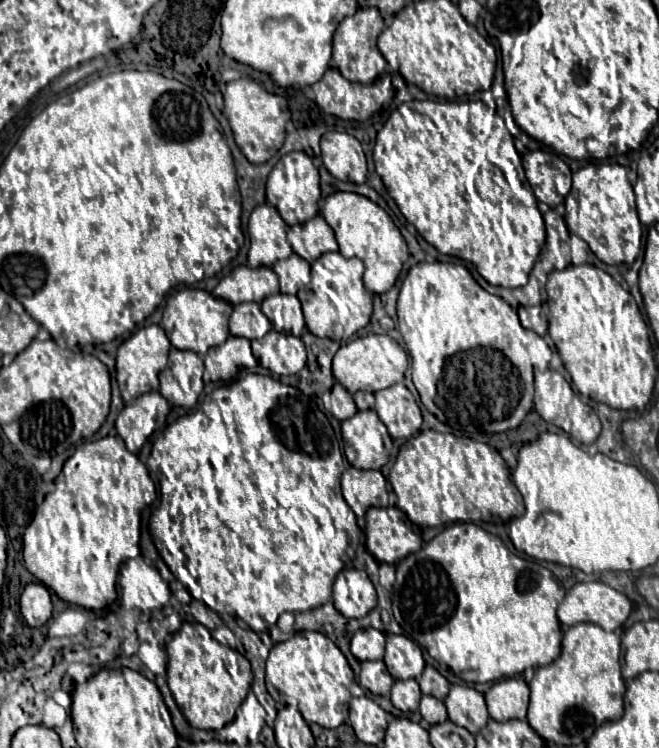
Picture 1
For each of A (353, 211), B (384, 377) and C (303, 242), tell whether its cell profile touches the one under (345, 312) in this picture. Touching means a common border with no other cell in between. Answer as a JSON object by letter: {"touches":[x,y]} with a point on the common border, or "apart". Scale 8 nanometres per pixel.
{"A":{"touches":[363,269]},"B":{"touches":[351,337]},"C":{"touches":[322,254]}}

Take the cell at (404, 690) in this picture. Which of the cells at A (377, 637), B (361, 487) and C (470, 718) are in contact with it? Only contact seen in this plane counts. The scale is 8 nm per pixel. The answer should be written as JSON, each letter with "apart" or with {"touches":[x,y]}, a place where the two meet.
{"A":"apart","B":"apart","C":"apart"}

